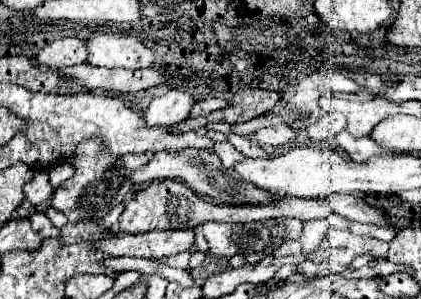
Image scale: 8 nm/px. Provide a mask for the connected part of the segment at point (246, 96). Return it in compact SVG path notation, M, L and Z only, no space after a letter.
M243 89L237 91L233 97L233 103L221 111L213 111L207 115L207 125L225 121L225 123L245 123L249 119L255 119L275 107L275 103L281 99L279 93L275 91L265 91L265 89Z

